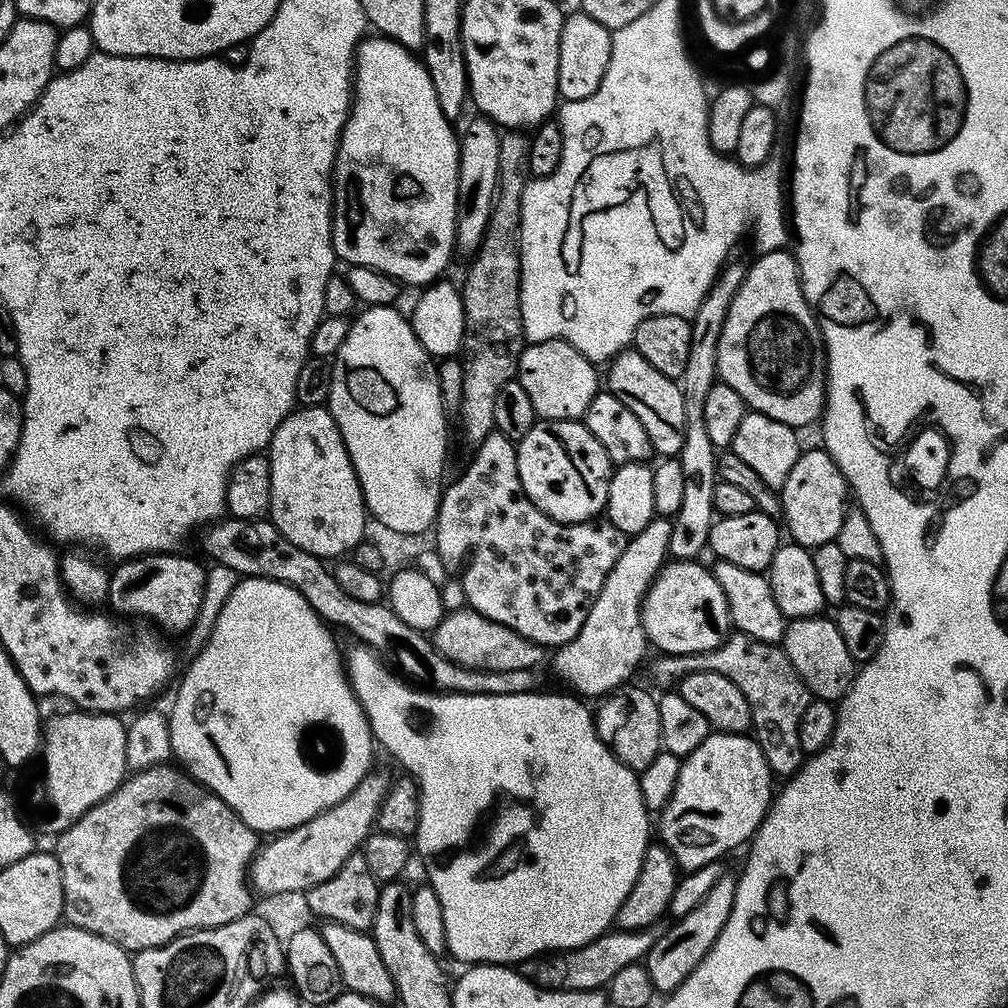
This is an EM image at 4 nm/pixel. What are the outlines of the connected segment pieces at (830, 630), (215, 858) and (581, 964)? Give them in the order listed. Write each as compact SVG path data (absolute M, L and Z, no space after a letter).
M821 614L810 618L788 620L784 625L782 647L786 658L790 658L790 666L798 670L798 678L806 682L809 692L817 700L839 702L844 699L856 678L858 665L850 658L850 650L846 650L846 642L842 642L842 634L838 634L835 619Z
M167 763L157 764L150 768L143 768L140 772L132 772L124 783L111 792L106 799L98 802L78 822L71 824L65 832L59 833L60 840L54 847L54 855L58 858L62 870L62 886L64 887L64 915L63 919L71 927L84 928L95 936L106 938L114 942L119 948L129 954L135 954L144 948L157 948L168 944L175 936L182 936L186 932L197 932L200 928L217 928L226 922L234 922L238 918L249 915L253 893L250 891L250 865L258 851L258 834L222 798L208 791L202 784L196 783L187 772L179 767L168 768Z
M655 927L640 928L637 932L609 930L581 948L531 956L519 965L518 971L534 987L547 992L595 992L607 986L618 970L641 963L654 946L657 935Z

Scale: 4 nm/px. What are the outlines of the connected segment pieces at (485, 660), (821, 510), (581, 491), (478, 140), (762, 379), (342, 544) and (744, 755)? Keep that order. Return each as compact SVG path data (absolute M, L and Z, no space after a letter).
M461 606L457 612L449 611L444 615L430 639L437 650L454 663L467 668L484 668L488 672L536 668L544 652L546 653L545 645L535 644L530 638L510 630L510 626L502 626L467 606Z
M823 447L801 451L798 462L794 462L794 470L790 470L790 478L786 478L778 495L783 508L782 524L787 535L788 532L792 535L789 536L791 543L811 550L835 541L842 528L842 518L850 508L850 489L842 470L838 470Z
M542 420L516 444L518 458L518 478L522 478L522 490L551 520L560 524L583 524L605 511L608 506L608 491L612 481L614 465L611 458L602 450L602 442L590 434L590 430L580 420Z
M475 118L462 132L460 140L460 198L456 218L456 242L468 254L479 248L486 222L490 222L492 202L496 199L498 182L498 154L500 153L500 132L497 125L487 118Z
M781 250L778 252L765 252L757 255L757 260L750 264L745 274L745 280L740 289L733 296L730 302L729 312L726 314L724 325L721 328L721 336L717 342L716 370L719 379L729 384L744 400L745 405L753 412L761 412L778 422L788 424L793 430L801 430L807 424L815 425L819 421L824 410L824 392L828 389L826 379L826 357L824 355L824 338L820 335L820 324L812 312L811 306L806 302L804 291L800 285L800 269L796 266L795 255L791 251Z
M297 407L289 412L287 418L272 435L272 443L268 445L266 455L272 464L270 519L279 532L286 538L290 538L290 542L294 542L294 546L321 558L329 558L328 556L340 558L351 553L356 545L365 539L364 491L360 488L360 480L356 477L340 428L327 407Z
M713 731L686 757L683 757L678 782L670 802L658 813L660 820L659 843L676 859L677 869L685 873L698 870L707 864L717 863L727 852L739 844L747 845L756 834L756 828L764 821L764 815L774 799L774 777L768 768L762 750L751 735L739 732Z

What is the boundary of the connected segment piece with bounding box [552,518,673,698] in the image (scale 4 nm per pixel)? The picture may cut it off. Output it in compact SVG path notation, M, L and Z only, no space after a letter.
M654 518L649 524L636 533L625 543L620 551L618 562L606 574L606 582L602 582L602 590L597 594L594 606L586 614L586 622L582 622L582 630L570 642L560 645L555 649L552 660L552 668L556 676L564 684L569 684L573 693L584 696L596 696L604 698L623 688L629 683L628 680L636 672L636 667L644 660L644 655L650 652L648 635L644 632L644 624L640 621L640 606L644 603L644 595L652 581L656 579L666 557L669 555L668 543L670 542L673 521L668 518Z

